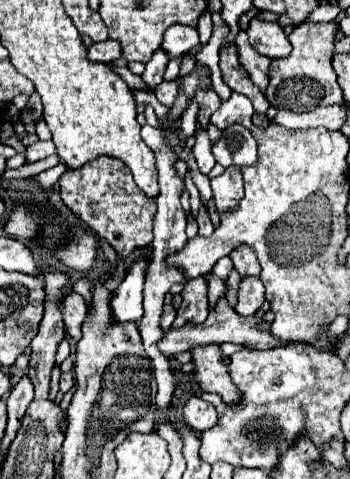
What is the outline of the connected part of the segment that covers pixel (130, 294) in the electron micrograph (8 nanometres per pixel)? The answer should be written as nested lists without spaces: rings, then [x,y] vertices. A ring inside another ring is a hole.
[[[139,257],[131,269],[127,271],[129,275],[125,275],[123,283],[119,285],[119,289],[115,291],[115,297],[111,301],[113,313],[117,321],[139,321],[143,315],[143,281],[145,281],[145,267],[149,261],[145,261],[145,257]]]

